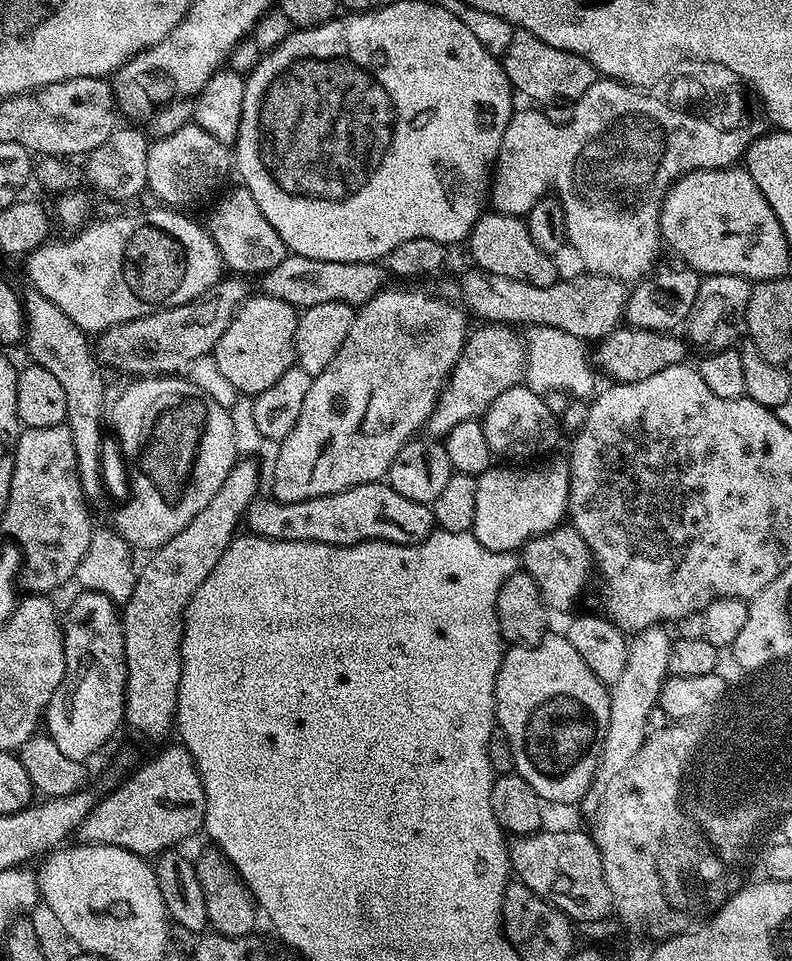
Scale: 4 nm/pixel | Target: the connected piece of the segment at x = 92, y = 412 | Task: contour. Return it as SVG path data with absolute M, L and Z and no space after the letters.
M28 290L28 293L26 291L23 293L22 303L26 321L26 345L28 344L28 352L32 355L29 357L46 370L50 370L50 374L58 378L62 390L66 390L66 414L68 415L66 423L74 438L74 454L78 454L78 478L82 482L85 497L95 502L104 492L104 484L100 481L100 419L103 416L105 419L106 416L103 376L105 373L94 355L94 348L89 337L74 322L70 322L66 314L62 314L62 310L58 310L58 306L50 302L50 298L46 298L38 291Z

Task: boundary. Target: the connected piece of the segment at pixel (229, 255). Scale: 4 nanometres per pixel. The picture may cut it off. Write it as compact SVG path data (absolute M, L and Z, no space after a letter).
M243 186L237 188L217 204L206 226L227 269L230 267L236 271L233 273L244 276L251 276L252 273L258 276L278 266L290 253L274 226L266 220L262 210L258 210L254 196Z

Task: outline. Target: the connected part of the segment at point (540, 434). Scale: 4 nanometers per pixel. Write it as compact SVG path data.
M526 386L511 388L494 398L482 417L486 442L493 457L500 459L501 456L504 462L532 462L547 457L544 455L560 440L560 428L551 406L544 400L547 399L541 393Z

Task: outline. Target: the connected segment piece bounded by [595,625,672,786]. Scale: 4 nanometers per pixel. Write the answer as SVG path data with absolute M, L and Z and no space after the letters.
M661 625L648 627L642 632L635 633L628 643L626 667L622 670L622 677L611 687L609 696L610 726L606 730L606 742L602 746L600 764L596 768L595 783L602 786L613 770L618 766L625 767L633 761L645 737L649 735L648 719L653 709L657 707L661 687L669 675L669 650L671 635Z

